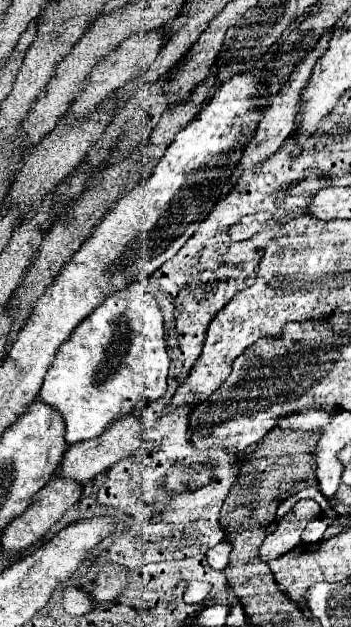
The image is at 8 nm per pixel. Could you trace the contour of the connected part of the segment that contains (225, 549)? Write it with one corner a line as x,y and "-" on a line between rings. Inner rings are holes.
222,541
222,543
218,543
216,547
208,549
206,561
208,561
208,565
210,565
212,569
222,571
222,569
226,567
226,563
228,563
228,555
230,555
230,545
228,545
226,541

